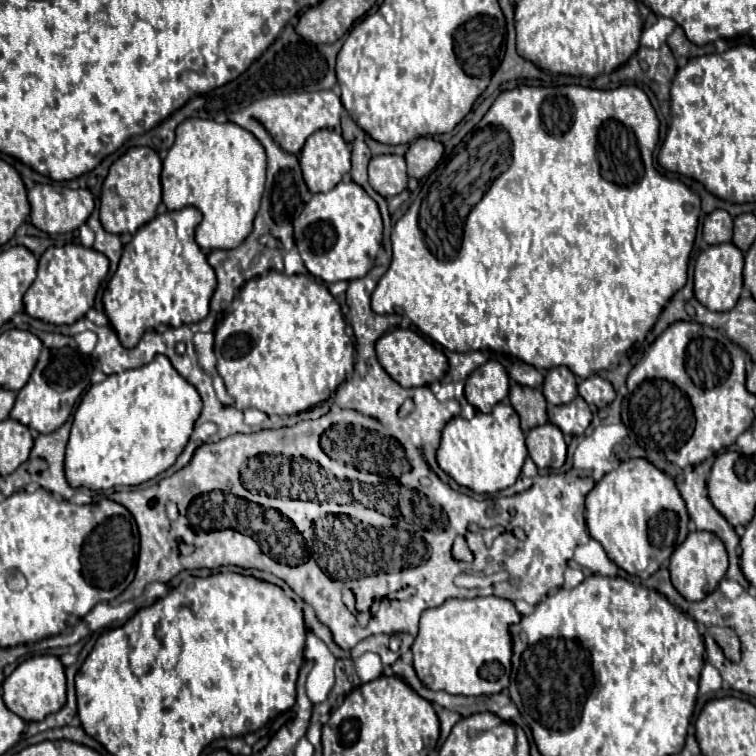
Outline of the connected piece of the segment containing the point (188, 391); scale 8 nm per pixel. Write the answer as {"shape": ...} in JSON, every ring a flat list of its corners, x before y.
{"shape":[[157,355,151,365,109,375,105,381,93,385,83,395,73,415,71,437,65,455,65,475,69,485,99,491,119,485,139,485,157,477,159,473,169,469,179,457,179,453,185,449,199,413,201,397,197,389,185,377,181,377,171,365,171,361,163,355]]}

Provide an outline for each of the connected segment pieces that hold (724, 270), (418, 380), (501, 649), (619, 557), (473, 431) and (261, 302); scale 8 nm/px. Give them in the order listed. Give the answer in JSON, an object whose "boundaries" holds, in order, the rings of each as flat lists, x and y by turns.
{"boundaries":[[[733,243,711,245,697,257,695,263,695,297,701,305,711,311,729,311,735,307,743,289,743,265,745,257,741,249]],[[393,329,385,333,377,341,377,359,383,365,383,369,391,375,393,381,397,381,401,387,421,387,429,385,433,381,439,381,447,371,447,357,443,351,433,347,429,341,425,341,419,333,411,329]],[[495,595,475,597,475,599,447,599,443,605,423,611,419,635,411,647,413,667,417,677,433,691,447,691,453,695,493,695,509,687,509,671,513,657,513,637,509,627,519,623,521,615,517,613,513,601,501,599]],[[629,459,607,473,599,483,595,483,593,491,585,499,585,521,591,537,603,545,609,559,615,561,629,575,637,575,642,580,653,575,663,563,667,563,675,547,681,545,689,533,687,507,675,481,647,459]],[[497,403,493,413,475,413,473,419,453,417,443,433,437,449,439,467,461,487,477,495,491,495,511,487,527,457,525,435,519,427,519,415,509,403]],[[269,271,267,275,253,277,251,281,245,281,245,285,241,287,241,291,233,299,229,311,223,315,223,319,215,327,217,371,223,377,229,395,235,399,235,407,241,409,241,411,249,409,249,407,255,407,255,409,259,409,259,411,263,411,267,415,291,415,291,413,297,413,297,411,303,411,303,409,309,409,309,407,313,407,317,403,327,401,329,395,337,389,337,385,343,383,345,377,347,377,347,373,353,369,355,347,353,347,353,341,351,341,351,337,347,335,345,329,347,329,347,323,343,319,339,303,333,299,333,295,329,293,329,289,323,283,317,283,309,275,285,275,285,273,279,271]]]}

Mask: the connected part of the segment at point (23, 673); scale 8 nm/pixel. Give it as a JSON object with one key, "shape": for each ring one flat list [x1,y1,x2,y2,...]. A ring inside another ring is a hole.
{"shape":[[41,655,23,661,1,687,5,705,25,721,43,721,65,705,65,667,55,655]]}

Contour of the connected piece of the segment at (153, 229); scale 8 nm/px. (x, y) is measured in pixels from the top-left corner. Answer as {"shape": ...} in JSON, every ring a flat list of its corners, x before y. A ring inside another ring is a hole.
{"shape":[[183,207,177,211,165,211,157,215,153,221,143,225,131,239,129,245,123,247,121,263,115,275,111,277,107,291,103,293,103,305,105,313,113,325,113,329,119,335,119,341,123,347,131,349,137,345,141,335,157,325,169,325,169,327,181,327,185,323,197,323,207,317,209,303,213,297,213,291,217,287,217,277,213,267,209,267,207,255,203,249,195,243,195,229,201,223,203,215,195,207]]}

